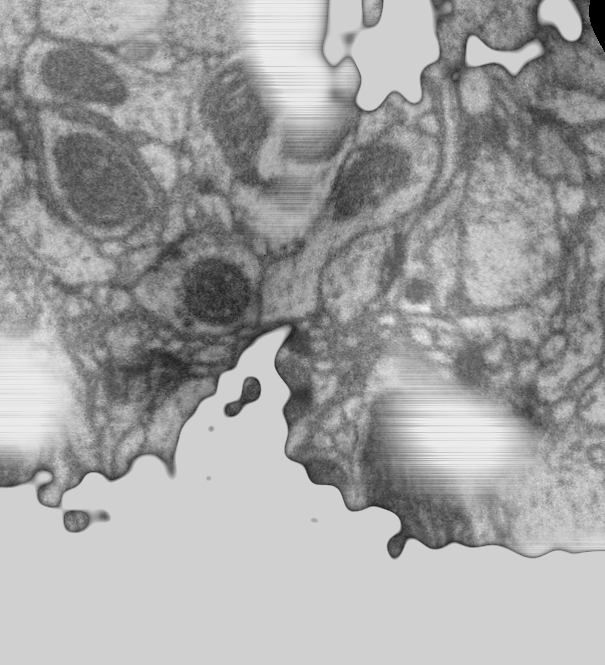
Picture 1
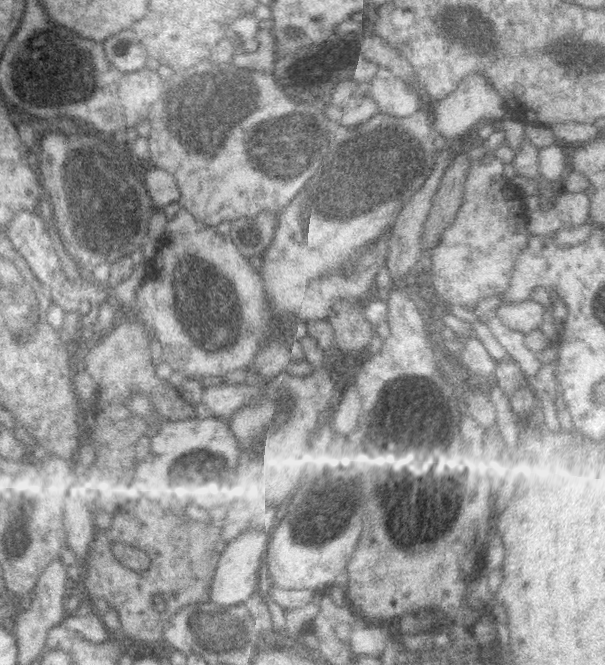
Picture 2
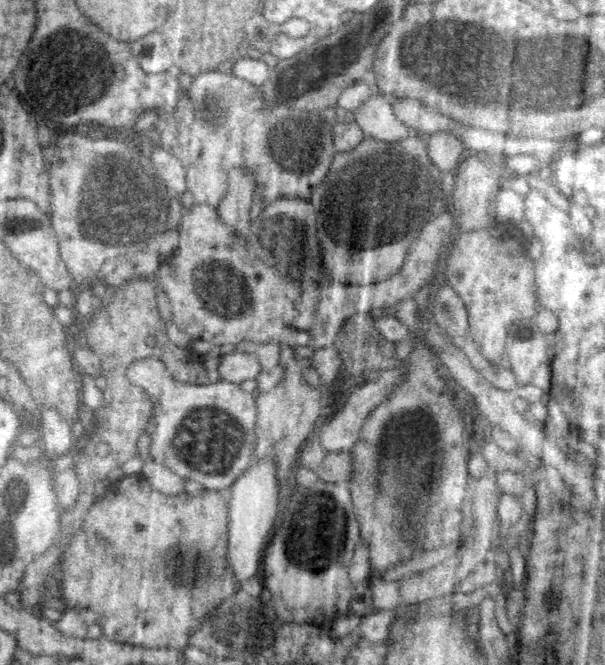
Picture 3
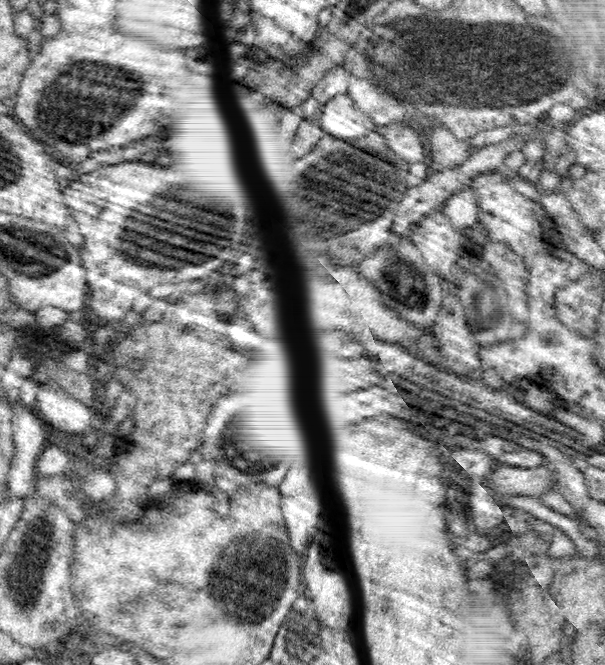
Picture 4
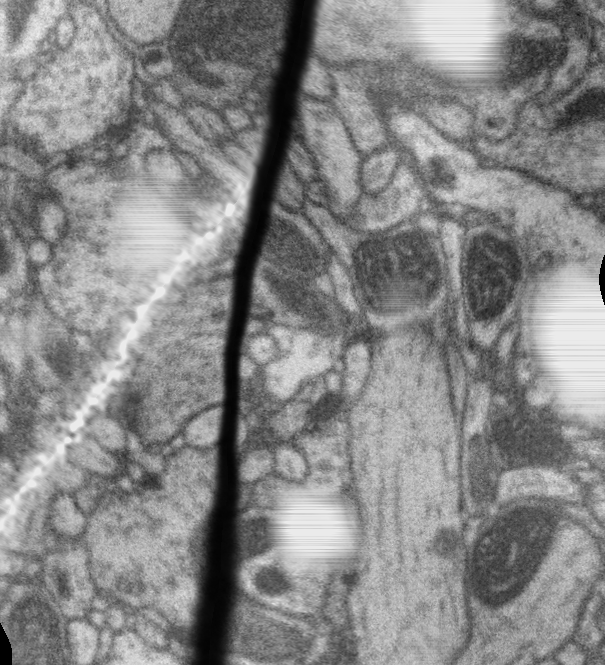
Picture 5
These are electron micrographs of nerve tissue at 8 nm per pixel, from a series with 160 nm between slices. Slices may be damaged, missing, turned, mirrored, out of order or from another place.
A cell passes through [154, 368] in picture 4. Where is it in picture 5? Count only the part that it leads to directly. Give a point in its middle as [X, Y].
[211, 350]

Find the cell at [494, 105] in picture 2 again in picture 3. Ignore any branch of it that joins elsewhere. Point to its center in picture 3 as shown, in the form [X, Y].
[445, 149]

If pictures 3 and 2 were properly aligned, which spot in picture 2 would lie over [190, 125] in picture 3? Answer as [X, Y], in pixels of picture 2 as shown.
[172, 129]

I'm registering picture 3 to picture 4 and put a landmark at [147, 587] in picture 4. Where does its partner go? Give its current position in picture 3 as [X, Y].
[97, 559]

